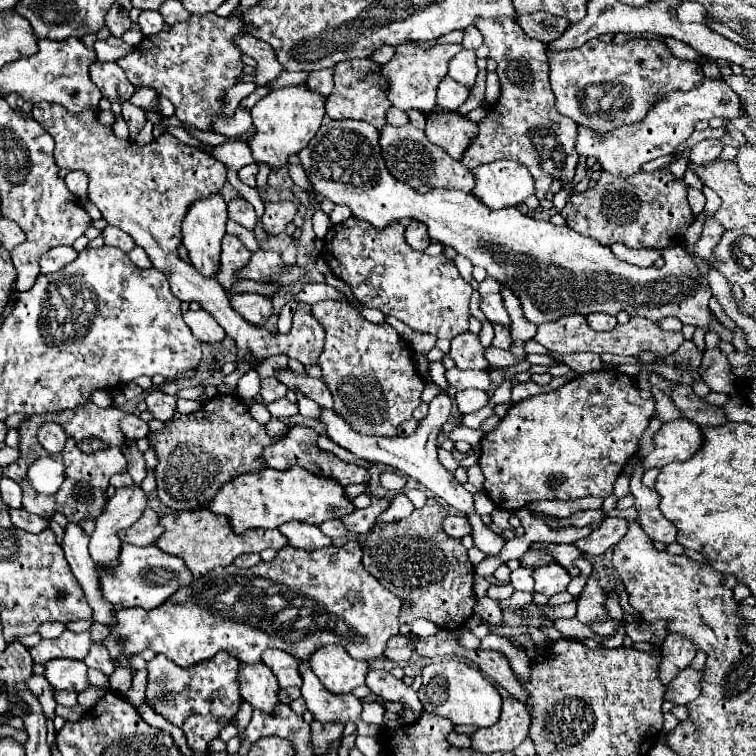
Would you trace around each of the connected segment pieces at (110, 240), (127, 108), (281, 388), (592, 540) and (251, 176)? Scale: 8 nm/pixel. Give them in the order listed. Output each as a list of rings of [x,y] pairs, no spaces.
[[[110,225],[102,231],[102,237],[104,237],[106,245],[118,247],[118,249],[122,249],[126,253],[134,247],[134,241],[130,239],[130,235],[126,235],[122,229],[116,229],[116,227],[110,227]]]
[[[124,101],[124,103],[122,103],[122,117],[124,117],[124,121],[126,121],[126,125],[128,125],[128,131],[130,131],[130,137],[128,137],[128,139],[134,141],[136,135],[140,133],[140,129],[142,129],[144,123],[146,123],[146,115],[144,115],[144,111],[142,111],[140,107]]]
[[[266,377],[262,379],[262,389],[260,395],[264,399],[264,403],[272,403],[278,399],[284,399],[288,393],[288,387],[284,383],[280,383],[276,377]]]
[[[608,517],[598,529],[594,529],[588,537],[576,541],[574,545],[580,547],[586,555],[602,555],[608,547],[614,547],[626,535],[628,525],[630,523],[624,517]]]
[[[252,163],[252,165],[246,165],[238,171],[238,177],[242,183],[246,183],[248,187],[256,187],[256,173],[258,173],[258,165]]]

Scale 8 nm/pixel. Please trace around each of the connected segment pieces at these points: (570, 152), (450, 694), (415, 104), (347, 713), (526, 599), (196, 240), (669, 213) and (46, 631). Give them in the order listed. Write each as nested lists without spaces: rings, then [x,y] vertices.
[[[478,17],[474,19],[474,27],[482,33],[484,45],[490,49],[490,57],[498,63],[496,75],[500,79],[500,97],[496,105],[490,105],[486,117],[478,121],[478,135],[462,155],[464,167],[476,169],[490,161],[514,159],[526,165],[532,173],[538,185],[538,199],[544,199],[546,193],[558,193],[574,179],[578,163],[574,139],[578,125],[556,111],[554,91],[550,89],[546,43],[526,37],[518,21],[512,17]]]
[[[442,659],[422,669],[422,687],[418,691],[424,711],[450,719],[454,725],[490,727],[500,719],[502,697],[498,689],[474,667],[458,659]]]
[[[410,43],[398,45],[396,55],[382,69],[382,73],[390,81],[388,99],[392,107],[402,111],[408,111],[408,109],[432,111],[436,107],[436,87],[446,77],[448,63],[458,51],[462,51],[462,45],[454,45],[454,43],[434,45],[430,49],[418,49],[418,47],[412,47]]]
[[[302,661],[302,697],[308,705],[312,717],[320,723],[353,722],[358,726],[358,733],[362,736],[378,736],[380,727],[365,723],[361,718],[362,703],[350,695],[330,695],[318,681],[318,677],[310,671],[310,665]]]
[[[516,591],[510,599],[500,599],[498,605],[500,609],[508,609],[508,607],[524,607],[532,603],[532,595],[530,593],[522,593],[522,591]]]
[[[212,195],[210,199],[194,203],[190,207],[186,219],[182,221],[182,243],[188,249],[190,263],[204,275],[204,277],[214,277],[220,267],[220,243],[222,237],[226,235],[226,203],[220,195]]]
[[[656,169],[652,173],[638,171],[626,179],[618,179],[616,175],[602,171],[598,183],[594,187],[588,187],[584,193],[572,193],[566,207],[560,211],[560,215],[566,219],[566,225],[574,229],[576,233],[596,239],[602,245],[610,243],[624,243],[632,249],[664,249],[674,247],[676,239],[682,239],[686,227],[694,223],[692,207],[686,199],[686,183],[684,179],[676,179],[668,169]]]
[[[54,621],[54,623],[42,623],[38,629],[38,635],[42,639],[56,639],[62,635],[62,631],[66,631],[66,623]]]

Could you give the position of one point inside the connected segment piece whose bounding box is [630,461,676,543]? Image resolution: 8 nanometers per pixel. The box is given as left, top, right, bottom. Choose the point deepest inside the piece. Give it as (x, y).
(658, 528)

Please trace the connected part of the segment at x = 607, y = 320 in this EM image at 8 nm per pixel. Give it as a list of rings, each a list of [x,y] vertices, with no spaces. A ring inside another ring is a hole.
[[[606,313],[590,315],[590,317],[586,317],[586,321],[588,321],[588,325],[590,325],[594,331],[610,331],[610,329],[614,329],[614,327],[618,325],[616,317],[606,315]]]

